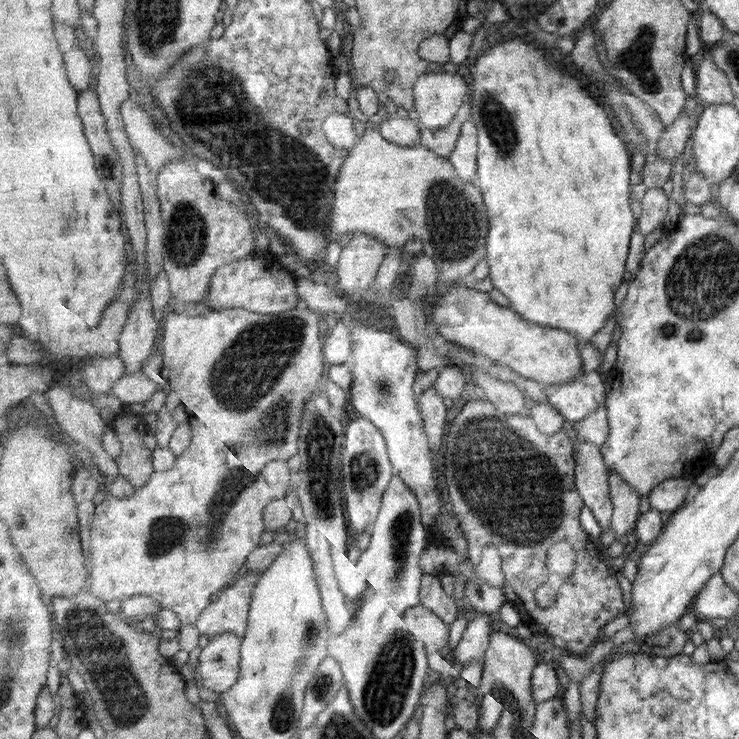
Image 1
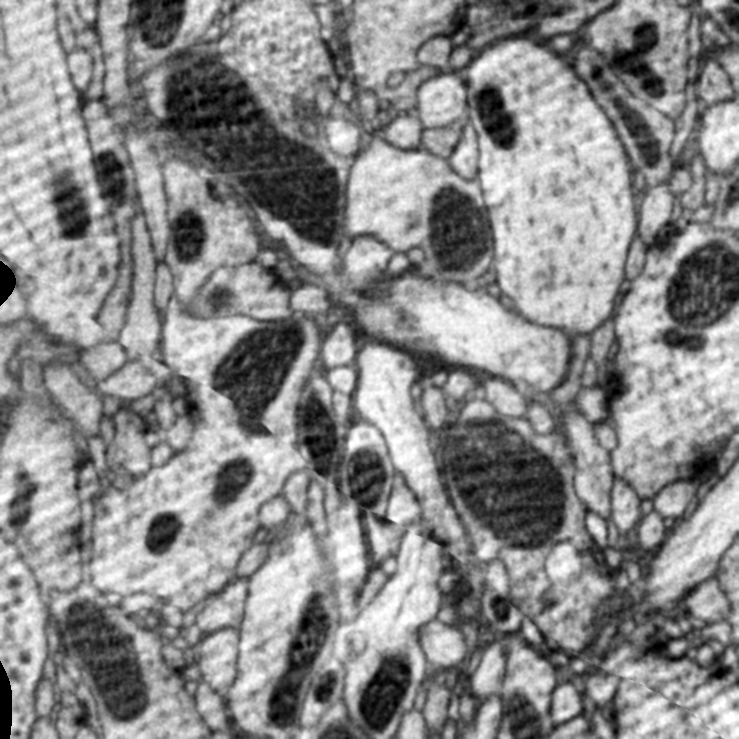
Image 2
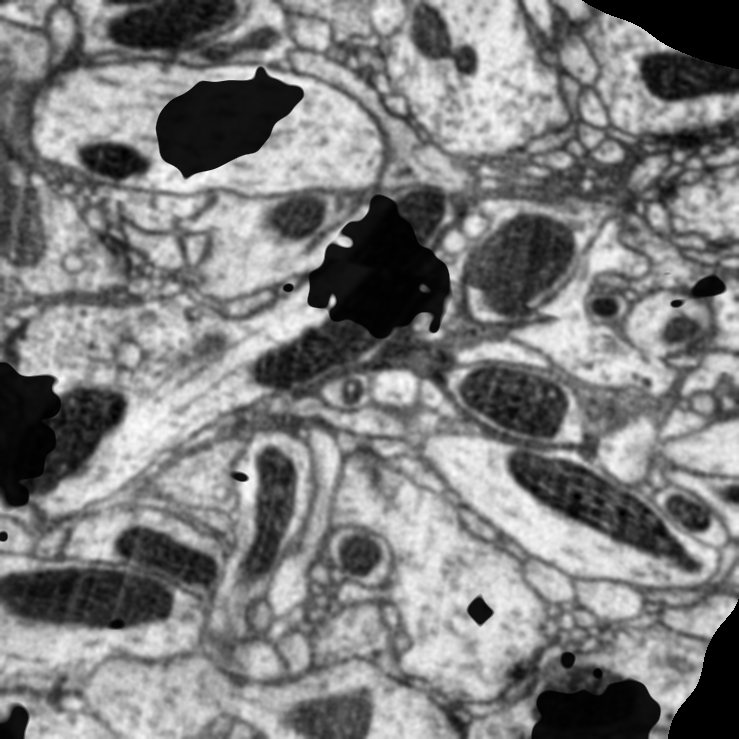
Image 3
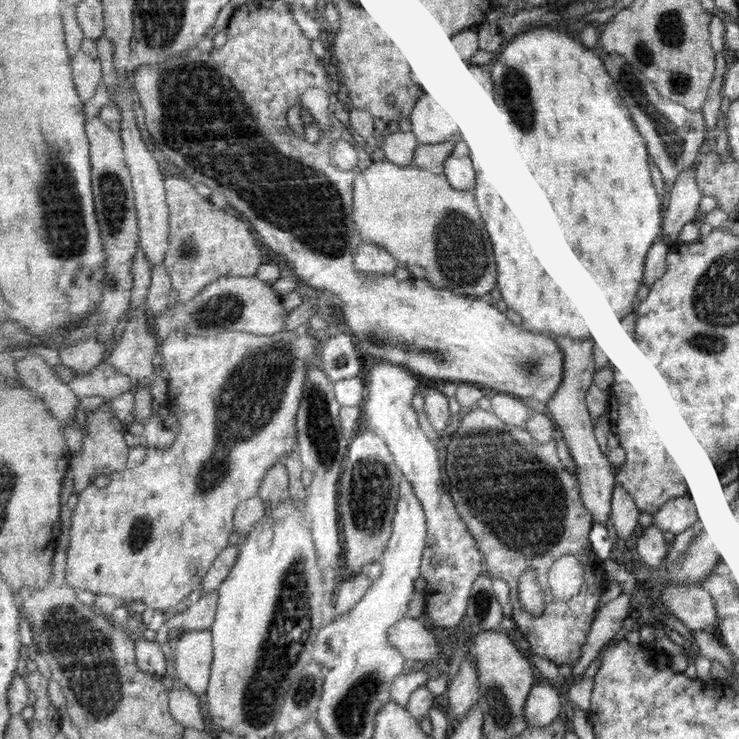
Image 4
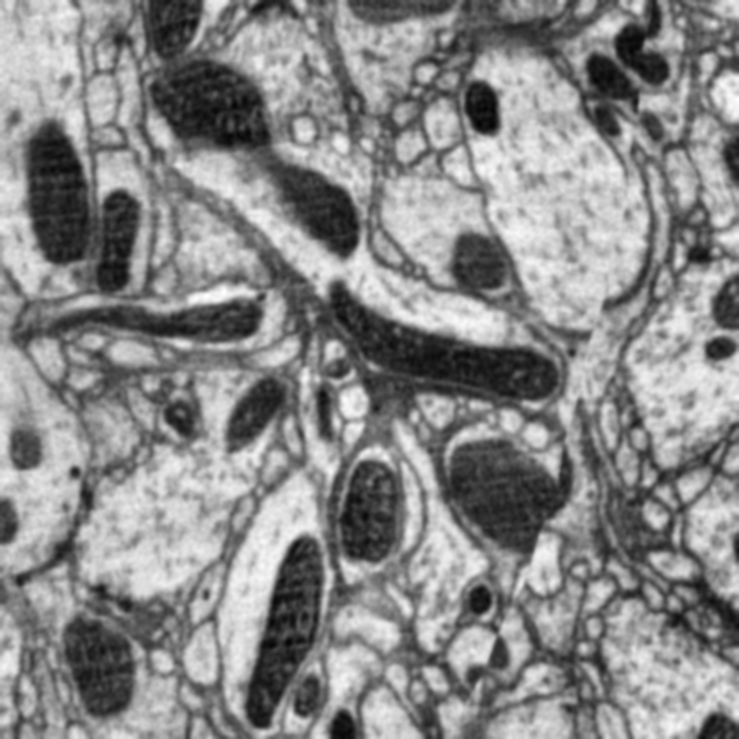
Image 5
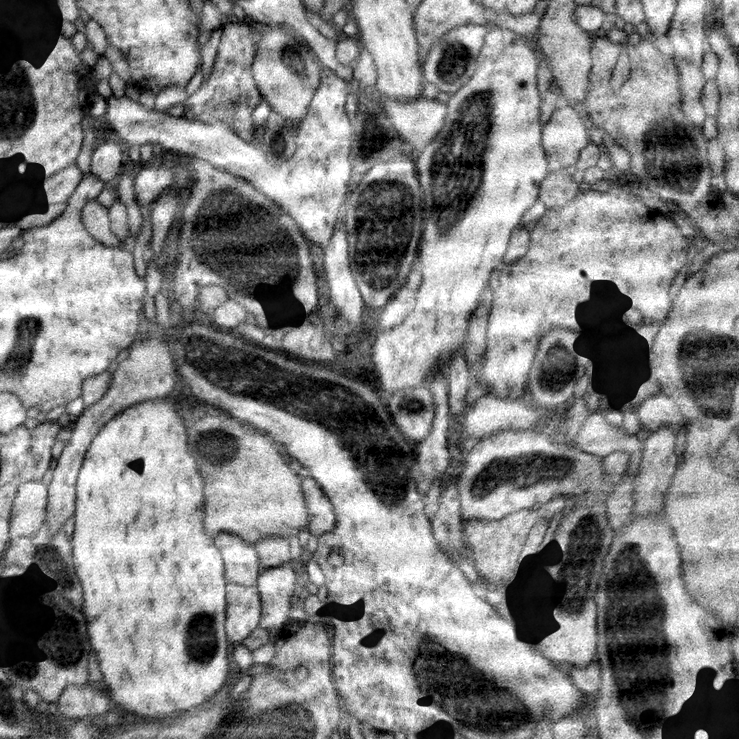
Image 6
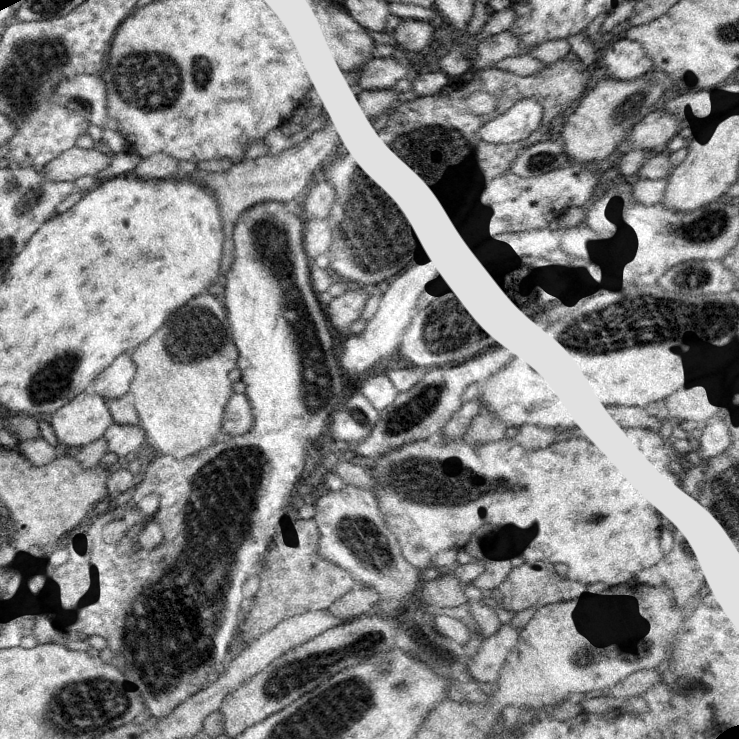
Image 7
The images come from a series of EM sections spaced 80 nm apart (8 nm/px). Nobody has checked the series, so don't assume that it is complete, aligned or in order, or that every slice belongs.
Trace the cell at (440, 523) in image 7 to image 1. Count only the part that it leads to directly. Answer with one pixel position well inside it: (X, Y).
(235, 382)

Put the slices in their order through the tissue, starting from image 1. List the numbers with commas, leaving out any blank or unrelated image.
1, 2, 4, 7, 5, 3, 6

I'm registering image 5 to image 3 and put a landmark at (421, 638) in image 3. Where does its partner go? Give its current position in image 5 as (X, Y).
(129, 489)

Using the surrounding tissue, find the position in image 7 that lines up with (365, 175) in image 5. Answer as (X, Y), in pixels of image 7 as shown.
(169, 466)

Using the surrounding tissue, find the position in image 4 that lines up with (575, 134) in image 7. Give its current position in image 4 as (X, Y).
(494, 641)

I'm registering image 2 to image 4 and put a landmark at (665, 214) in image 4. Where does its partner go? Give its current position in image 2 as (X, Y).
(642, 215)

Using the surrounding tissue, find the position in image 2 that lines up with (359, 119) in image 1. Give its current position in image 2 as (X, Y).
(360, 123)

